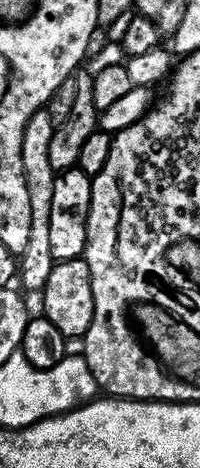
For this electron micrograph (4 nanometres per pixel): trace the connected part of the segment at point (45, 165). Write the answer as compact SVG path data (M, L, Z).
M41 110L26 122L26 130L22 134L22 174L30 194L30 242L26 242L26 250L18 256L18 284L25 293L43 290L54 263L50 254L50 198L54 194L54 178L58 173L50 166L53 127L51 114L48 110Z

